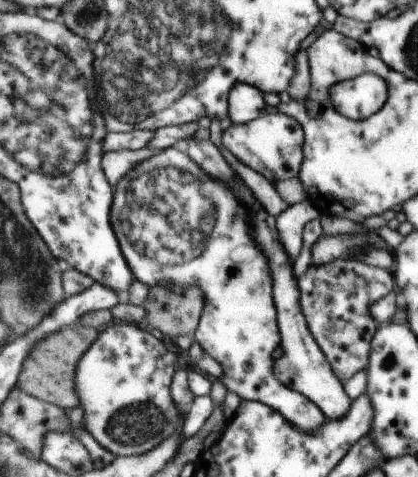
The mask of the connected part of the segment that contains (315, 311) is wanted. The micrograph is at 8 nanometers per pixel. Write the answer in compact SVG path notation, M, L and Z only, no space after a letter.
M334 260L322 267L310 267L302 281L299 299L305 321L310 321L310 333L318 337L318 345L327 357L331 369L346 383L354 373L365 369L369 356L369 341L376 331L369 309L384 295L390 294L392 277L378 266L358 260Z

